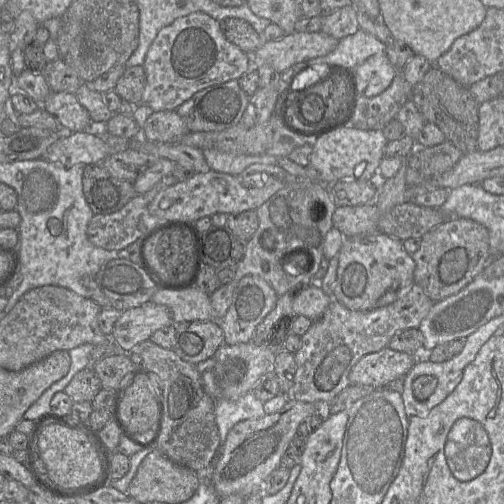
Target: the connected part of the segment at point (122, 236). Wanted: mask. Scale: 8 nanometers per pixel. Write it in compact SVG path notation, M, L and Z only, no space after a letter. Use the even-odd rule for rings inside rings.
M137 194L120 210L111 214L94 214L87 226L89 241L97 247L120 251L152 231L164 220L153 216L148 210L147 195Z

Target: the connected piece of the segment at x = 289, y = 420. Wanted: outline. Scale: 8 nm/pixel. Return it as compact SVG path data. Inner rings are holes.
M349 385L332 402L309 403L289 399L279 411L273 414L238 422L229 430L225 442L219 447L214 459L212 480L217 494L220 498L232 494L247 497L255 492L262 492L265 479L278 468L281 457L285 454L302 422L312 415L320 415L326 419L331 415L330 406L333 402L353 403L375 389L372 386Z

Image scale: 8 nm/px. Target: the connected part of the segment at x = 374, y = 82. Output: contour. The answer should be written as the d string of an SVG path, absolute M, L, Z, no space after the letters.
M386 54L371 56L354 70L359 96L372 98L383 93L392 83L397 69Z

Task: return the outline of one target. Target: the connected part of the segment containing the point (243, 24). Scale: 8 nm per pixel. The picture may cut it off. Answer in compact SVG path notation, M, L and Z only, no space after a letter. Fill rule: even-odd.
M225 18L220 27L225 38L247 54L253 54L264 43L263 36L243 19Z

